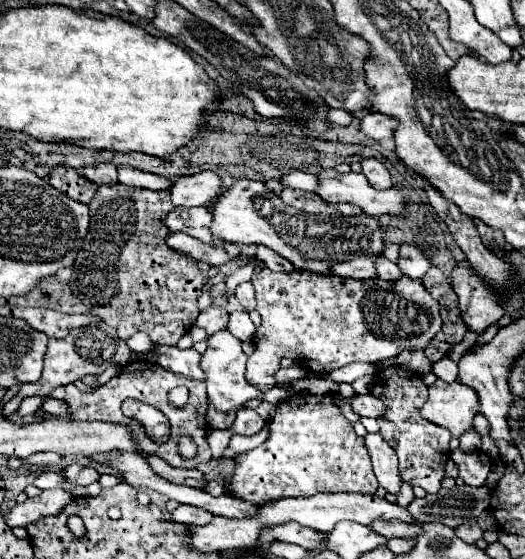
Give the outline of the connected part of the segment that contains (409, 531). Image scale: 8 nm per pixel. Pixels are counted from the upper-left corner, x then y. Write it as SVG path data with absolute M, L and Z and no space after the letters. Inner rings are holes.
M375 520L369 524L369 528L383 536L383 538L415 538L419 534L419 524L413 526L405 526L405 522L397 522L397 520Z

